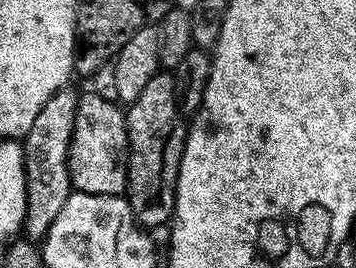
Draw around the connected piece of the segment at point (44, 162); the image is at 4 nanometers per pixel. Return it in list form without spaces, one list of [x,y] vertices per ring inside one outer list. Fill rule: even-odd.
[[[73,87],[55,91],[55,95],[51,95],[51,99],[43,103],[43,111],[35,115],[35,123],[31,123],[31,127],[23,138],[25,182],[27,183],[27,211],[23,233],[34,243],[44,242],[46,235],[51,231],[51,223],[55,223],[59,211],[63,211],[63,203],[67,203],[71,192],[69,148],[75,127],[78,96],[78,90],[73,90]]]

